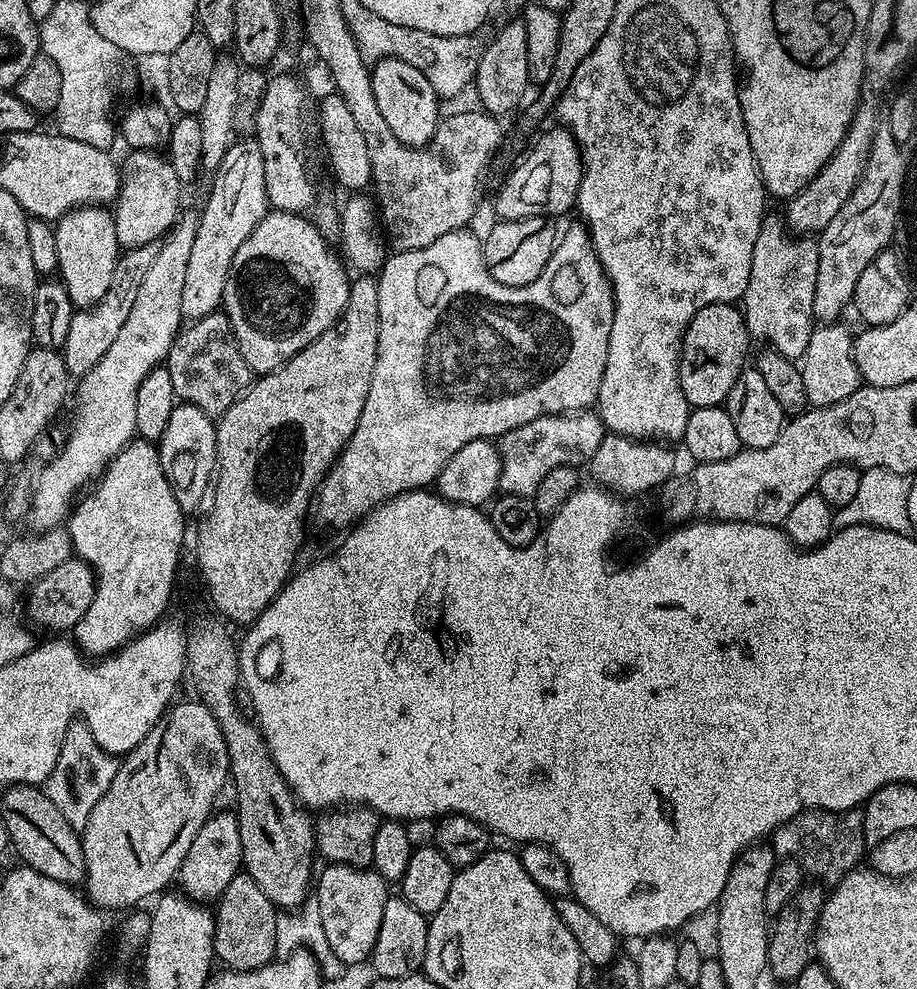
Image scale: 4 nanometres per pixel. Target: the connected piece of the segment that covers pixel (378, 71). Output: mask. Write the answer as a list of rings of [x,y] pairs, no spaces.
[[[386,58],[375,61],[371,65],[372,89],[374,102],[378,102],[378,111],[386,118],[386,126],[402,142],[411,148],[424,148],[436,133],[442,119],[442,101],[437,96],[434,86],[430,86],[430,78],[410,66],[410,62],[402,62],[402,58]]]

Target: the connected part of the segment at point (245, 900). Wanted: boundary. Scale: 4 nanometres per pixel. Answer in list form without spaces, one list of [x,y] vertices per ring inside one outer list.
[[[241,870],[226,886],[226,890],[220,895],[220,899],[214,908],[216,917],[216,929],[214,930],[214,946],[216,947],[215,959],[220,960],[225,969],[234,972],[253,972],[262,966],[273,963],[275,952],[275,920],[278,915],[278,909],[272,900],[266,894],[262,894],[262,886],[254,882],[248,873]]]

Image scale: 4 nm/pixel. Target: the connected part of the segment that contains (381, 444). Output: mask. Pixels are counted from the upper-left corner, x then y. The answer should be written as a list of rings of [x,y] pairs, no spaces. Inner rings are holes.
[[[583,223],[576,225],[568,233],[559,237],[552,250],[550,262],[525,288],[501,288],[494,282],[484,265],[484,249],[481,241],[476,240],[472,230],[461,230],[442,234],[438,242],[430,242],[430,246],[422,246],[422,250],[409,252],[392,252],[383,261],[376,282],[378,286],[378,318],[380,319],[380,341],[378,342],[378,358],[374,366],[374,378],[370,382],[370,394],[366,394],[366,406],[362,406],[362,418],[358,418],[358,426],[348,439],[348,444],[342,451],[332,469],[328,473],[318,493],[318,508],[320,516],[332,528],[351,529],[360,523],[373,508],[386,503],[403,492],[415,492],[429,487],[438,478],[442,466],[466,442],[487,440],[505,436],[510,430],[522,426],[526,422],[534,422],[534,418],[543,416],[559,416],[570,412],[588,410],[596,403],[596,395],[602,386],[602,374],[608,361],[610,346],[610,330],[614,322],[614,298],[612,283],[604,273],[604,268],[598,262],[596,251],[592,249],[592,239],[588,237],[588,229]]]

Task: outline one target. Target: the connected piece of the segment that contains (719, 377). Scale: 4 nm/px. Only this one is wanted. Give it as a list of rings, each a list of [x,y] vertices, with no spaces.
[[[735,303],[711,304],[698,310],[698,314],[694,314],[690,326],[684,332],[684,341],[680,343],[682,353],[680,357],[680,385],[692,408],[720,406],[727,401],[734,382],[738,382],[741,372],[746,367],[744,359],[748,356],[748,344],[750,345],[750,337],[744,321],[744,313]]]

